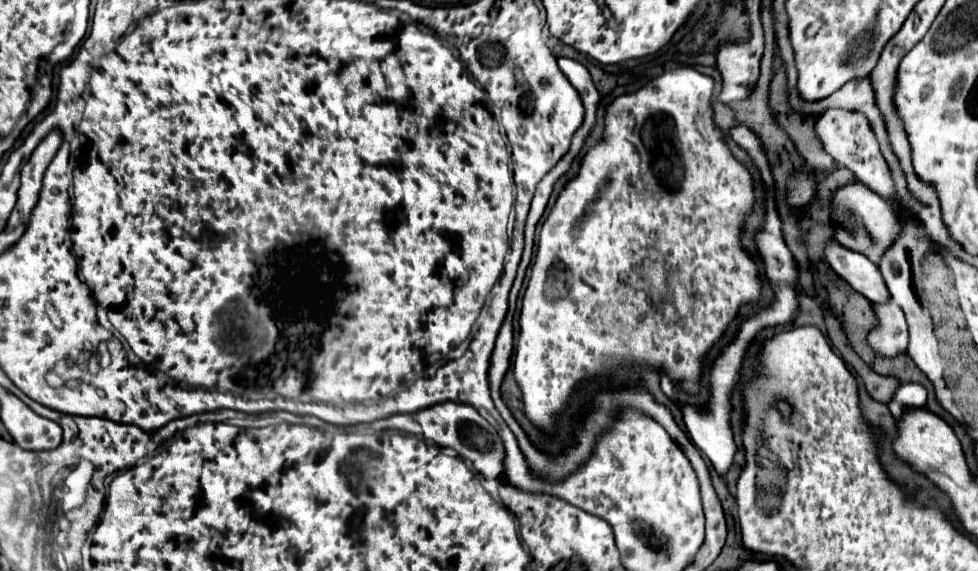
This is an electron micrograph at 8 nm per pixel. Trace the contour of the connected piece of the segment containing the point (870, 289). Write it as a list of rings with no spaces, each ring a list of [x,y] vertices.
[[[837,241],[825,245],[825,259],[831,269],[843,277],[857,293],[865,295],[869,301],[887,301],[889,291],[879,273],[879,269],[861,253],[841,247]]]

